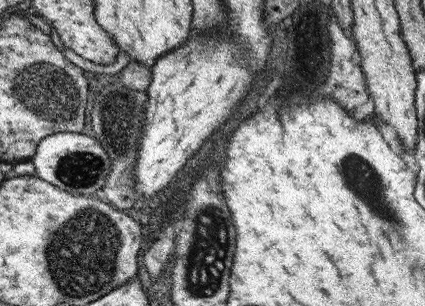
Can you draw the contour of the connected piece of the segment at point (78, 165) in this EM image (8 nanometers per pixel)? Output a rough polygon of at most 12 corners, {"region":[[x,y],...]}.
{"region":[[82,133],[42,138],[35,175],[93,196],[111,170],[107,151]]}

